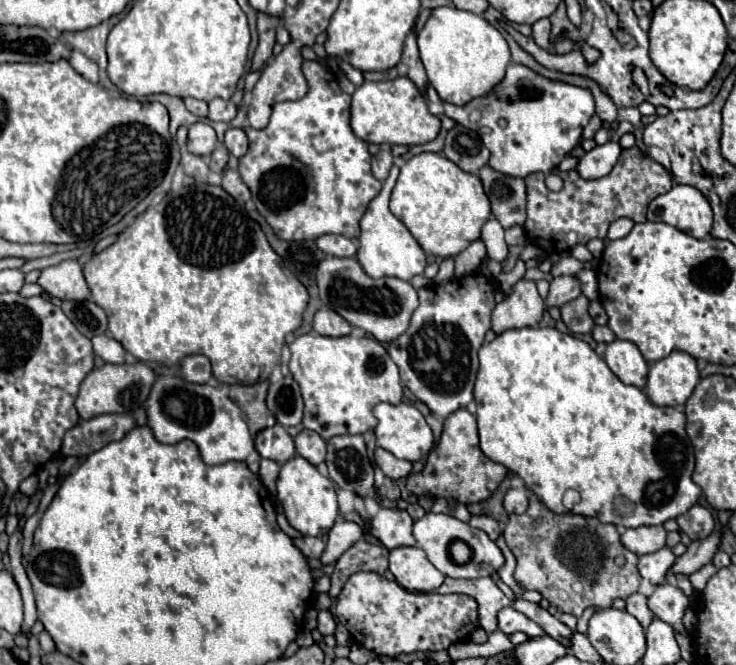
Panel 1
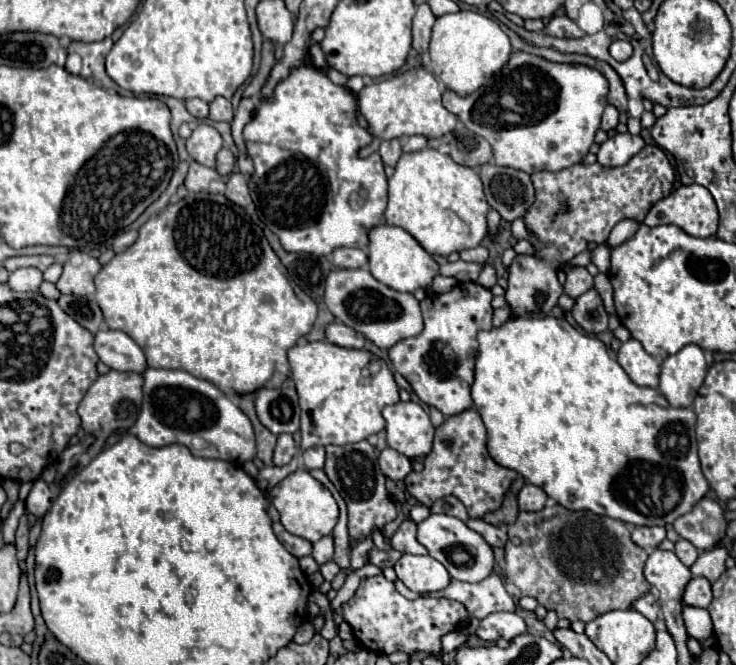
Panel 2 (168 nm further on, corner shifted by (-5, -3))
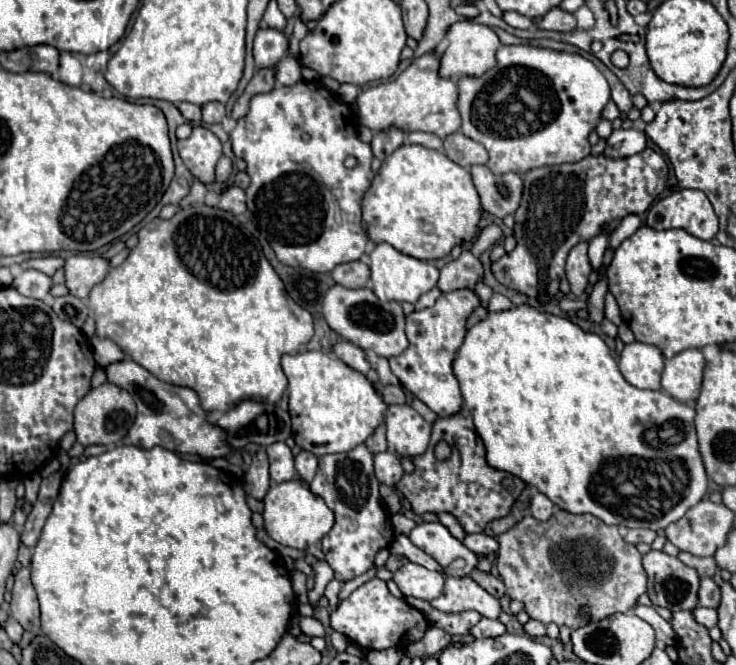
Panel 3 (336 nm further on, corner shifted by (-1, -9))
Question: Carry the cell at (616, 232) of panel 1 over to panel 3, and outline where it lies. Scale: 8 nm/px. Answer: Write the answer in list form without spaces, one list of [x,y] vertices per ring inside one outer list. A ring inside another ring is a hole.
[[[677,190],[649,208],[647,226],[655,230],[683,228],[695,238],[711,240],[717,234],[717,216],[701,190]]]

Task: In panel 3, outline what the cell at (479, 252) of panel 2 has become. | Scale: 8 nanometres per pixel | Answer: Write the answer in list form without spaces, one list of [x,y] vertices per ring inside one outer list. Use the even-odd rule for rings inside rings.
[[[491,224],[480,230],[475,242],[473,242],[473,246],[471,246],[471,252],[475,256],[481,256],[485,250],[489,250],[493,247],[493,244],[497,244],[502,237],[501,228],[497,224]]]

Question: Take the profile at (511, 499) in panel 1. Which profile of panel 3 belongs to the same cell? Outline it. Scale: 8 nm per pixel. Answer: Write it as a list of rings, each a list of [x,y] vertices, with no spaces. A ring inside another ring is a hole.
[[[537,492],[537,494],[531,496],[531,506],[529,508],[531,508],[531,514],[537,520],[549,520],[551,512],[553,512],[553,502],[545,494]]]

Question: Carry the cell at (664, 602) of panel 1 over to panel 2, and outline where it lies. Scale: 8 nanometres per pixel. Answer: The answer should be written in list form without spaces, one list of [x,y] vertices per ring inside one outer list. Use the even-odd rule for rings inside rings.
[[[691,578],[685,586],[685,596],[681,600],[685,600],[685,606],[707,608],[711,598],[711,584],[705,578]]]

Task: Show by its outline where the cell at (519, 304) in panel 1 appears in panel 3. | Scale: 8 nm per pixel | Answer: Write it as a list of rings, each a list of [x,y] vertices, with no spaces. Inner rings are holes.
[[[651,148],[627,158],[591,154],[581,162],[529,170],[523,176],[523,198],[515,212],[517,246],[493,262],[493,276],[521,294],[549,302],[559,292],[571,248],[579,242],[589,242],[603,224],[615,230],[627,214],[643,214],[665,188],[667,174],[669,168],[663,156]]]

